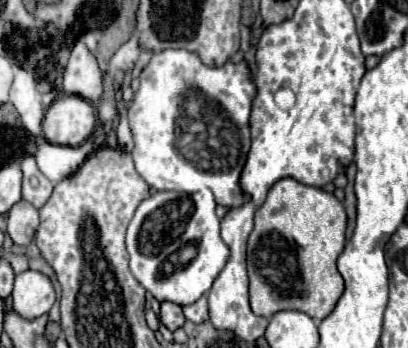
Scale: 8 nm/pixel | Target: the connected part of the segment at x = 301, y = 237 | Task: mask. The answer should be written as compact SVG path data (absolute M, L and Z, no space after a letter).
M283 178L267 194L267 200L255 214L255 228L247 246L247 270L249 270L249 296L251 310L257 316L271 318L281 310L301 310L315 320L329 316L343 294L343 278L337 272L337 256L345 248L347 214L343 204L329 192L315 186L305 186L293 178Z

